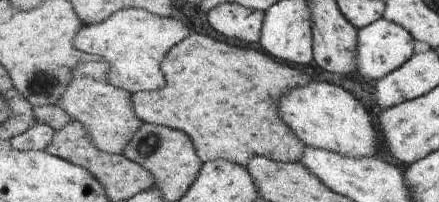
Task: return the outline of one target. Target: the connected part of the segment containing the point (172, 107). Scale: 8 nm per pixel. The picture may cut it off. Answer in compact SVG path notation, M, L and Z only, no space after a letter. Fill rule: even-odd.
M190 34L175 44L162 59L161 69L166 86L157 91L134 93L131 99L135 114L144 123L185 132L192 139L196 154L203 163L226 159L246 167L250 159L258 155L285 163L301 162L306 144L283 121L278 102L286 92L314 81L304 70L278 63L260 50L232 46L204 34Z

